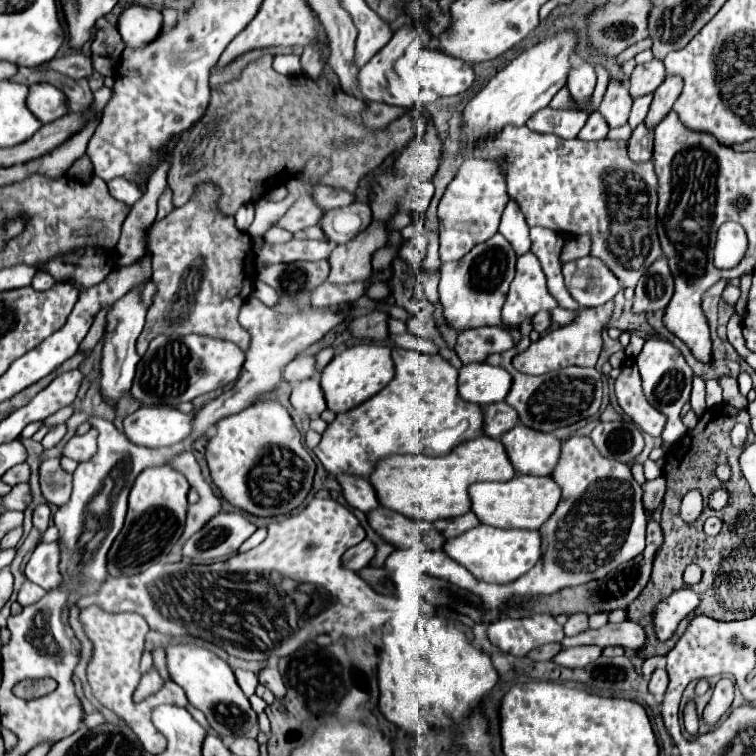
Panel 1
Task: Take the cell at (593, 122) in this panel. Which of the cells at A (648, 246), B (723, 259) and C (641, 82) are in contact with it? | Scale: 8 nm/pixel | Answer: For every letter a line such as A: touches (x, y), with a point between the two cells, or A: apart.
A: touches (591, 140)
B: apart
C: apart

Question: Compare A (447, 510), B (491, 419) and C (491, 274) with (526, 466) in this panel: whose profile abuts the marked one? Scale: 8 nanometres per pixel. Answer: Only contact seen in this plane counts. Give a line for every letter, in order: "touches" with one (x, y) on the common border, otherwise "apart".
A: touches (507, 456)
B: touches (508, 430)
C: apart

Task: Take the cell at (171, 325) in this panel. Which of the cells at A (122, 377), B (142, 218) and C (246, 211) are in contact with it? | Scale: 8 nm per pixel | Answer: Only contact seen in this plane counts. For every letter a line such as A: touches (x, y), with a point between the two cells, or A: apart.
A: touches (139, 333)
B: touches (150, 226)
C: touches (237, 225)

